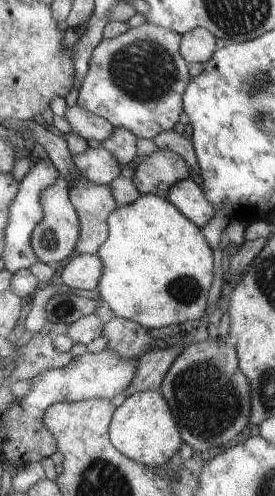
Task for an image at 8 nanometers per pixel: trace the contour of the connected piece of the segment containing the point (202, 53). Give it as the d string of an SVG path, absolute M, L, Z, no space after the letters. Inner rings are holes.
M196 28L190 30L186 34L182 34L180 40L180 52L184 56L184 60L188 62L210 62L212 54L216 54L216 38L210 30L206 28Z

